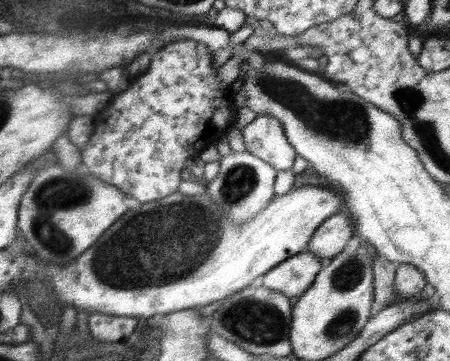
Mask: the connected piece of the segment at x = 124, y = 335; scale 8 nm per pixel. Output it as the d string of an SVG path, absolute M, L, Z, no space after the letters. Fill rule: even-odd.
M90 313L88 328L92 339L108 342L126 342L133 339L138 323L137 318L112 314Z

